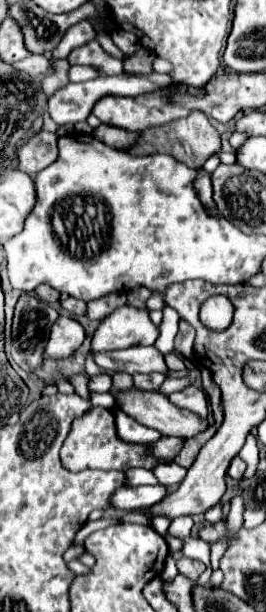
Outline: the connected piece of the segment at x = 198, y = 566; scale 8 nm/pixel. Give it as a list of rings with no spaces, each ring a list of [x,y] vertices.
[[[179,557],[179,559],[177,559],[177,567],[179,567],[179,573],[187,575],[187,577],[193,579],[193,581],[197,581],[199,575],[207,569],[205,563],[193,561],[193,559],[187,559],[187,557]]]

